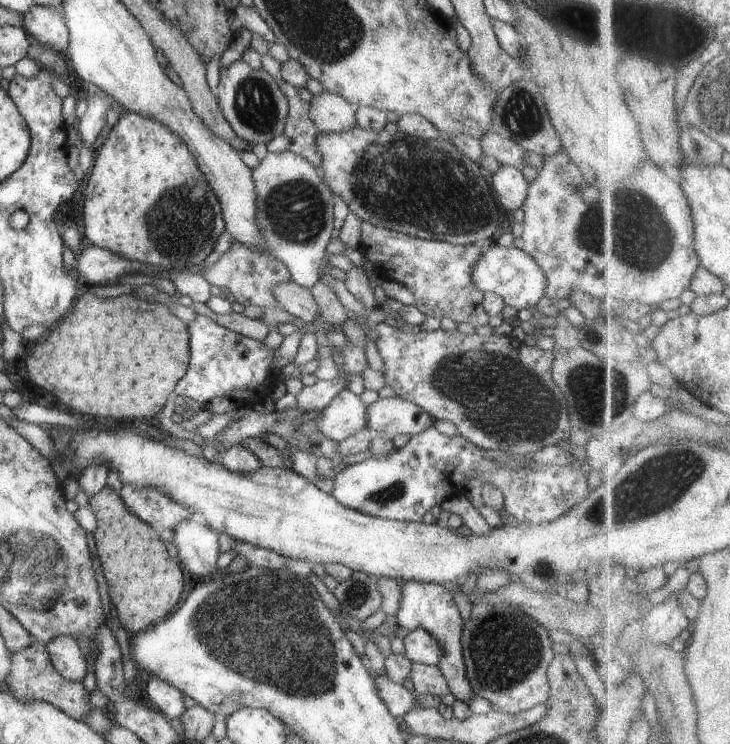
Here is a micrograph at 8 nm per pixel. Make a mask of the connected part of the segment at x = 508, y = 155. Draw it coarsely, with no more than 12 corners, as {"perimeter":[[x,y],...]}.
{"perimeter":[[500,134],[478,138],[485,155],[523,169],[526,150]]}

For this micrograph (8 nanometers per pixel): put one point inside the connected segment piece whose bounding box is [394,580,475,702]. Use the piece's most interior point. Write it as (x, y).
(426, 605)

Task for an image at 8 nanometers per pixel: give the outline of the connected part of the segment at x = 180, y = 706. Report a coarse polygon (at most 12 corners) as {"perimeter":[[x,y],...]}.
{"perimeter":[[149,676],[146,694],[169,719],[185,712],[184,696],[162,678]]}

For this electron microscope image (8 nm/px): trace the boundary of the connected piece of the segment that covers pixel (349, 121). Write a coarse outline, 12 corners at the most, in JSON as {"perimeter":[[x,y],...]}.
{"perimeter":[[324,89],[309,104],[324,134],[357,125],[357,106]]}

